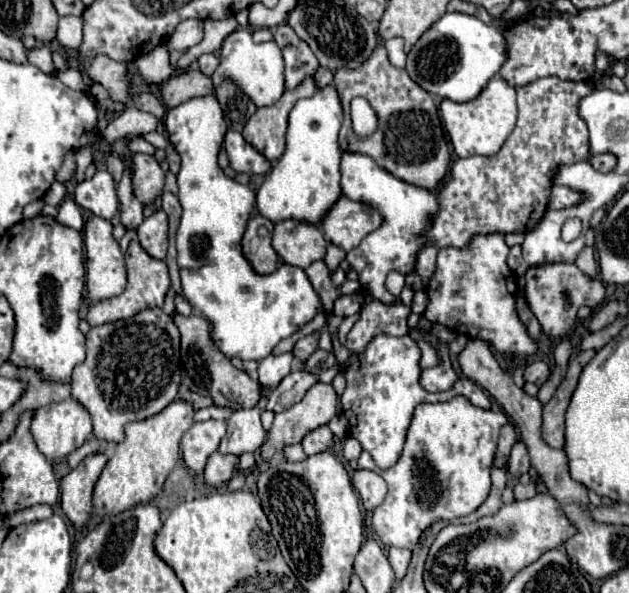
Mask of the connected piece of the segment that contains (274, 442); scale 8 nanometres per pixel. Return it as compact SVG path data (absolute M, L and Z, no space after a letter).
M321 381L315 383L315 385L305 393L305 397L303 397L299 403L295 403L293 407L289 407L289 409L285 409L285 411L281 411L281 413L275 415L273 427L269 429L267 439L265 439L265 443L263 443L263 447L261 447L261 459L263 459L263 463L269 463L275 453L283 453L289 443L301 443L301 439L303 439L309 431L313 431L313 429L317 429L317 427L321 427L321 425L327 425L329 419L331 419L333 415L337 415L337 413L339 413L339 399L337 399L333 387L327 385L327 383L321 383Z

